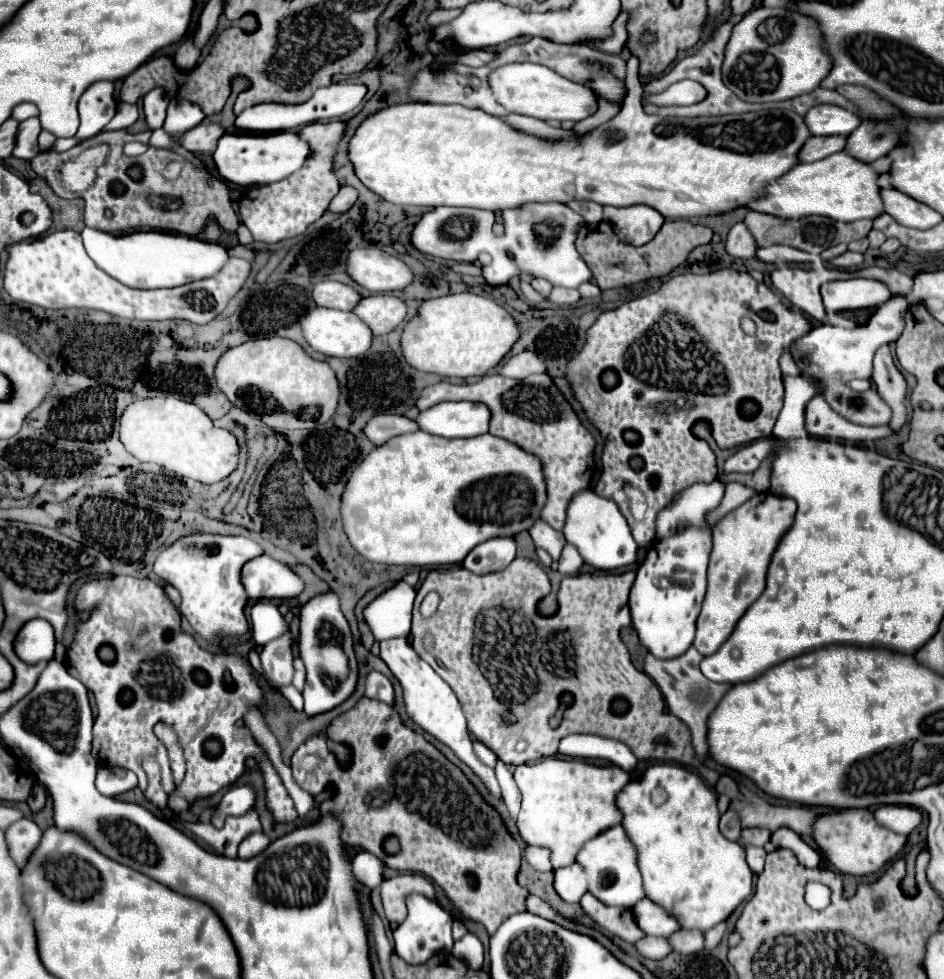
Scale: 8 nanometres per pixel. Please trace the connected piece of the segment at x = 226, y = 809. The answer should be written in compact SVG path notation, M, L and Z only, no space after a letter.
M238 785L238 787L232 787L224 797L222 801L218 803L218 807L214 809L212 813L212 825L214 827L222 827L224 825L224 819L228 815L242 815L244 811L252 809L254 807L254 789L248 787L248 785Z

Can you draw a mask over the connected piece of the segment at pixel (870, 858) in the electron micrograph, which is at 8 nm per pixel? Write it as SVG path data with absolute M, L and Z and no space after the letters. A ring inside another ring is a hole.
M840 809L840 813L826 811L820 817L816 817L816 823L812 823L812 837L816 845L826 853L826 859L840 873L856 877L880 871L906 845L904 835L898 835L890 829L884 829L882 825L876 825L874 813L868 809Z

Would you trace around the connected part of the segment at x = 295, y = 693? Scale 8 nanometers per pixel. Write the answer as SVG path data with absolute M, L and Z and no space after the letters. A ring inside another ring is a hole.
M293 685L281 687L280 692L296 711L303 710L304 700L302 693L298 691Z

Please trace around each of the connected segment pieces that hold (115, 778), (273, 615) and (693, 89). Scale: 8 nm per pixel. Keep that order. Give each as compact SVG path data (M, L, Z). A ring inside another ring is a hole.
M104 767L96 775L95 785L102 795L116 797L136 787L136 775L122 767Z
M256 603L250 609L250 621L252 621L252 639L258 647L276 639L286 629L278 607L272 603Z
M692 79L680 81L671 85L666 91L654 97L646 97L646 101L656 103L656 105L670 105L670 103L680 103L680 105L690 105L690 103L698 103L706 97L706 89Z

